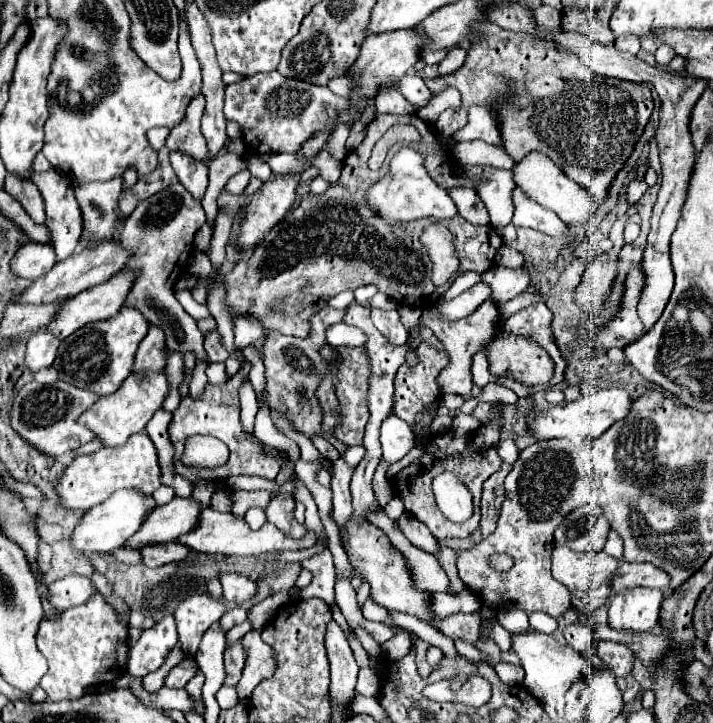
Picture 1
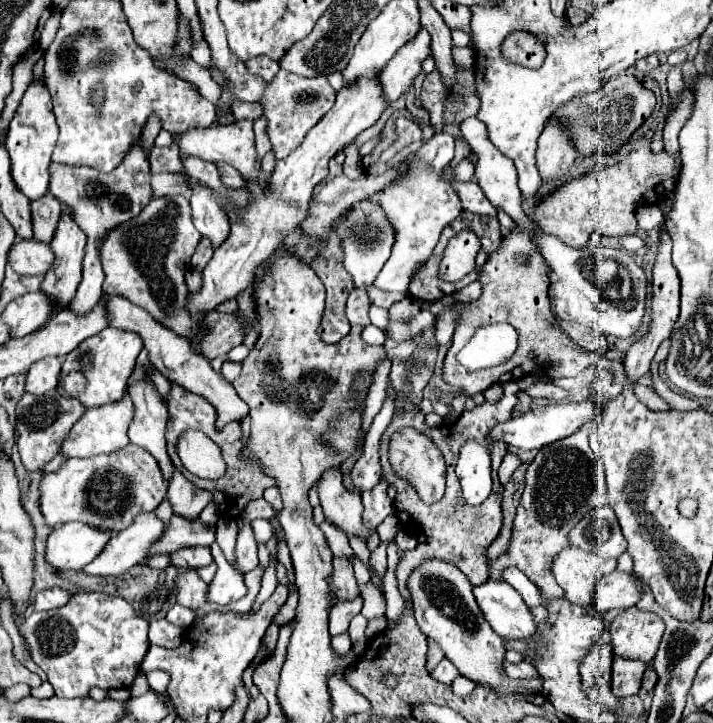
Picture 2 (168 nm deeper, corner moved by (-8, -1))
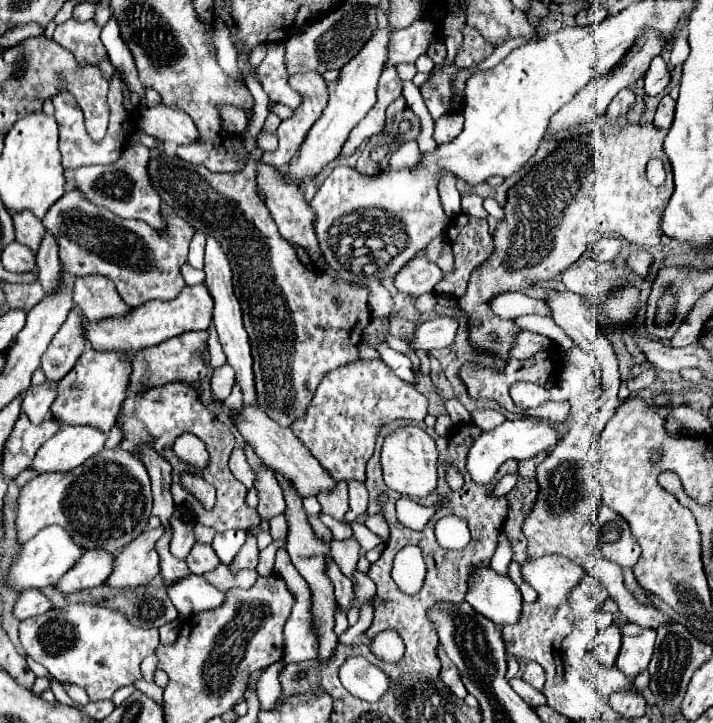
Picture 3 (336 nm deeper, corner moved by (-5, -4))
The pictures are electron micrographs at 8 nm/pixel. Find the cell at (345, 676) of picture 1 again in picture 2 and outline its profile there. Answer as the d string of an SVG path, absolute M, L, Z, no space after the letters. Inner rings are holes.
M358 596L352 602L344 602L340 600L332 610L330 610L330 636L338 636L338 634L348 634L348 626L350 620L360 612L362 608L362 598Z

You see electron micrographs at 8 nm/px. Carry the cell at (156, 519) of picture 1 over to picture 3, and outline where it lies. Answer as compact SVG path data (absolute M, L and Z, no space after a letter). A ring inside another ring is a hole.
M101 549L85 551L81 555L81 561L77 561L77 565L73 565L73 569L69 569L69 573L65 573L61 581L55 583L55 587L67 595L97 587L105 583L105 579L113 571L113 559L115 559L113 553Z

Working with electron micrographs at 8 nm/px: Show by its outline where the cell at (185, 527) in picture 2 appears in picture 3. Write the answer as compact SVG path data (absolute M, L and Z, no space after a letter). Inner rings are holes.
M163 527L147 529L121 549L113 561L113 573L107 577L107 585L115 589L147 585L159 573L159 555L155 541L163 535Z

